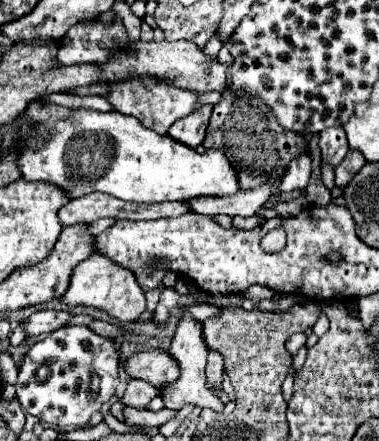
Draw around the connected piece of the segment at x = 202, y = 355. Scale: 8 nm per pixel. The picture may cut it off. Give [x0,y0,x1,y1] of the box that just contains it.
[163,306,223,412]

